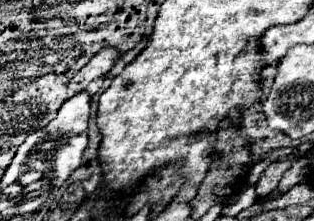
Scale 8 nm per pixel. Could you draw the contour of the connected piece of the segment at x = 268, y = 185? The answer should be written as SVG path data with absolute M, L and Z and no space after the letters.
M275 161L275 163L271 163L271 165L265 169L265 173L261 175L259 183L255 185L257 195L259 195L259 197L265 197L265 195L269 195L273 189L277 189L277 185L279 185L281 177L285 175L285 169L289 169L289 165L291 165L291 161Z

